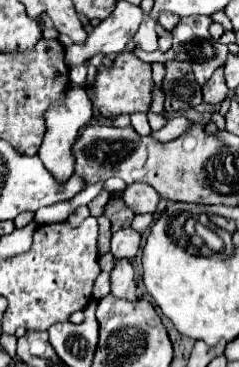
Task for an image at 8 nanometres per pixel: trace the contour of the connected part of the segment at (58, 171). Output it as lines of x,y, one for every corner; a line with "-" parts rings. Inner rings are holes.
71,86
67,92
65,102
53,104
47,114
45,114
45,122
47,122
47,132
43,138
43,144
39,148
39,158
45,164
45,168
55,174
55,178
59,178
59,182
67,182
67,178
71,178
73,170
75,170
75,158
71,158
71,146
75,144
75,138
79,134
79,128
85,126
89,120
93,118
93,104
85,92
83,86

